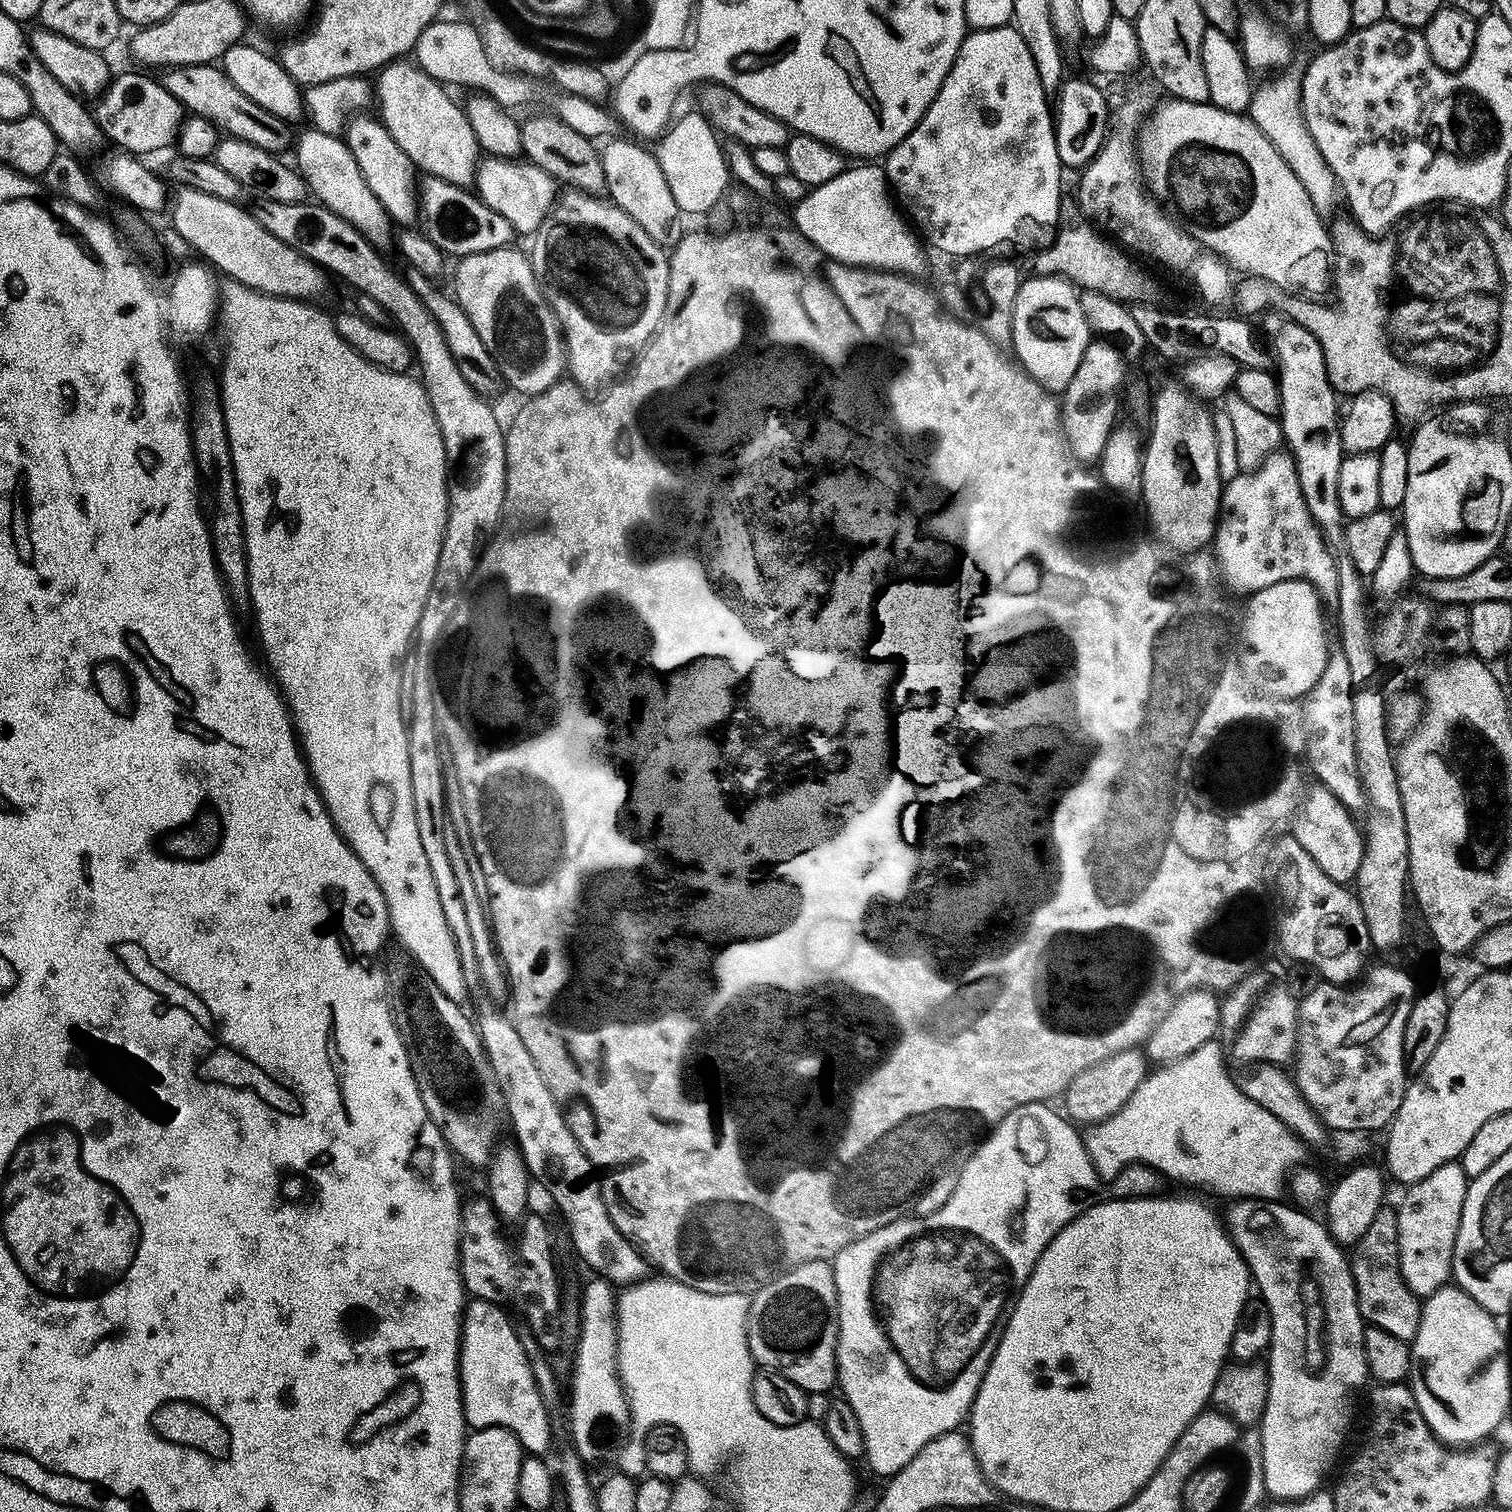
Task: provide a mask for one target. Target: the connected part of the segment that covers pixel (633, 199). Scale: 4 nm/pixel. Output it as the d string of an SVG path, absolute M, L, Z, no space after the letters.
M612 138L607 141L608 145L600 148L602 166L608 183L606 192L612 203L617 204L654 242L660 244L661 248L671 250L684 236L686 231L686 216L681 212L678 204L670 192L669 183L659 160L651 151L648 152L635 139L622 140L623 138Z

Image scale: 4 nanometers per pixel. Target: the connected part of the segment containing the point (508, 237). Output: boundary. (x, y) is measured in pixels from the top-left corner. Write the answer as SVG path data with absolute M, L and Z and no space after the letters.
M428 178L419 185L418 203L424 225L422 231L434 247L452 258L482 254L486 250L507 248L513 243L514 231L510 222L492 210L475 191L445 180Z

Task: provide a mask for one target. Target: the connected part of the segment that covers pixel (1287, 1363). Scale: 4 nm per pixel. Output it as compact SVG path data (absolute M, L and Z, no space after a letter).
M1233 1199L1226 1215L1226 1227L1236 1248L1240 1251L1240 1257L1248 1263L1248 1271L1254 1281L1254 1288L1260 1291L1264 1304L1268 1307L1268 1316L1272 1319L1270 1324L1270 1343L1266 1349L1268 1369L1268 1401L1264 1417L1260 1419L1258 1429L1261 1434L1261 1450L1258 1463L1265 1472L1265 1490L1273 1501L1298 1501L1312 1495L1321 1487L1320 1479L1328 1472L1328 1467L1336 1460L1348 1431L1352 1428L1352 1392L1356 1392L1364 1383L1369 1383L1368 1359L1364 1353L1364 1329L1366 1321L1359 1312L1358 1298L1356 1297L1355 1280L1352 1277L1352 1265L1349 1257L1344 1257L1345 1249L1337 1244L1336 1239L1328 1231L1323 1223L1315 1220L1314 1215L1293 1206L1291 1203L1280 1204L1275 1199Z

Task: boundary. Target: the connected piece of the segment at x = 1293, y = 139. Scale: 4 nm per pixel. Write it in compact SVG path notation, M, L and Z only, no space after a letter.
M1306 40L1302 46L1297 45L1290 64L1280 73L1277 73L1276 78L1261 87L1259 85L1253 91L1247 115L1278 150L1286 164L1292 168L1298 180L1302 182L1304 190L1310 196L1310 200L1312 200L1312 204L1319 215L1328 218L1336 206L1336 196L1338 200L1340 194L1339 185L1336 183L1335 174L1326 166L1317 143L1310 137L1304 111L1301 109L1301 78L1315 52L1315 47L1311 41Z

